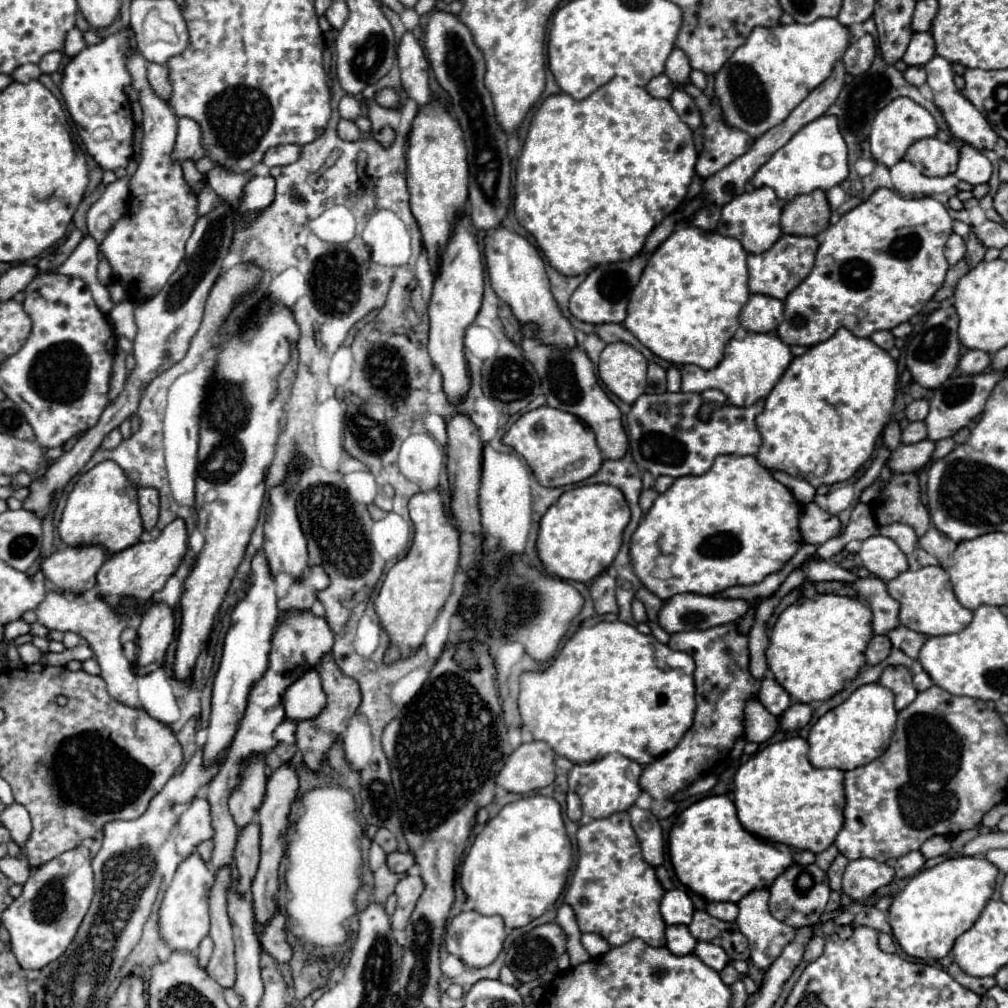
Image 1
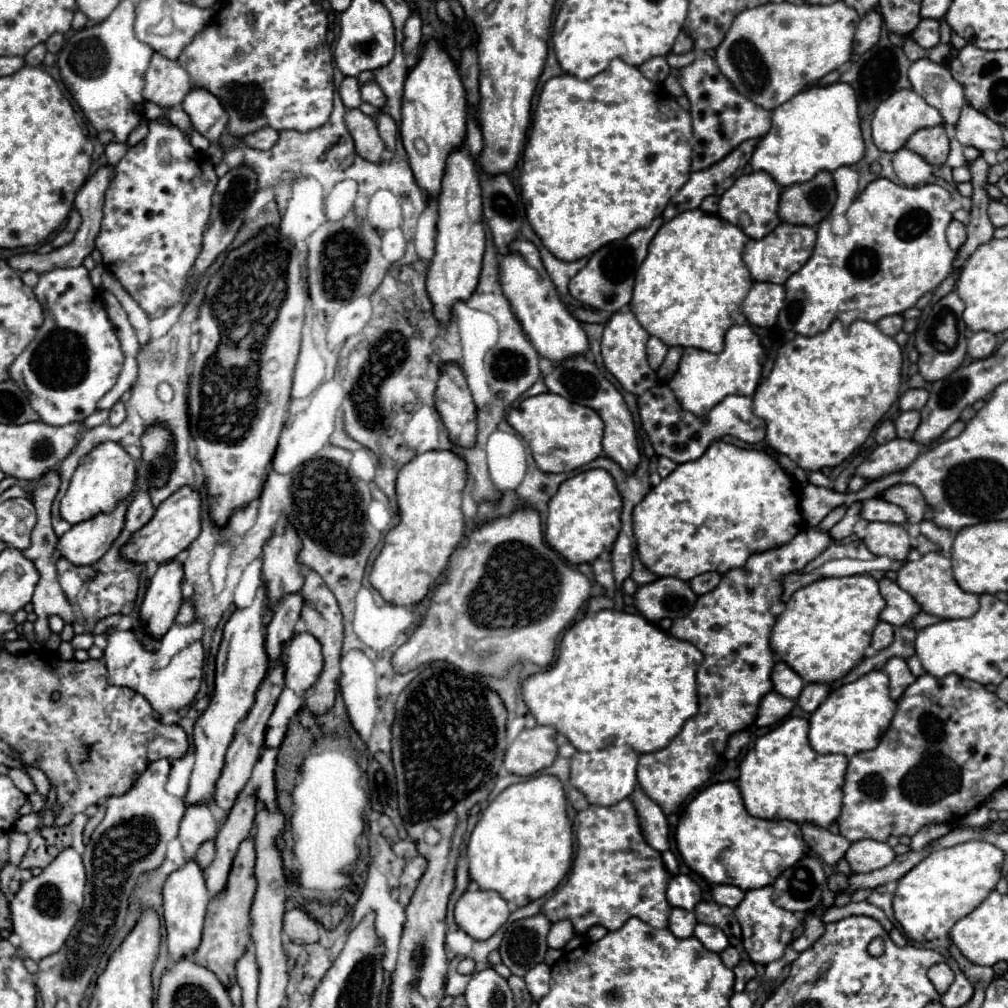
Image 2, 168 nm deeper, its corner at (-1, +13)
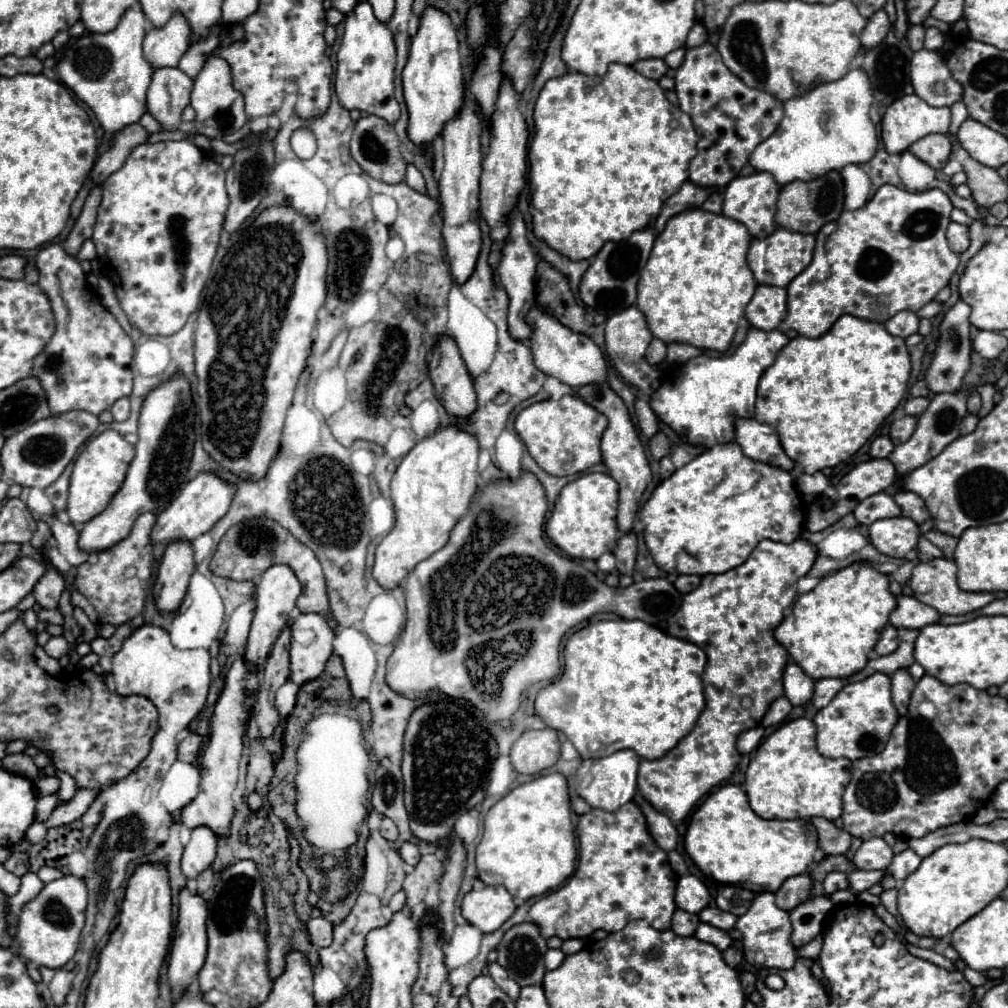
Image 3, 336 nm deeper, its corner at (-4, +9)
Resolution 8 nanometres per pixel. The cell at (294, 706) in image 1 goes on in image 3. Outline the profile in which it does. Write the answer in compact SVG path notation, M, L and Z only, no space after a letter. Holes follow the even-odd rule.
M299 613L293 623L291 623L291 679L297 685L303 685L309 679L317 679L323 669L327 659L333 653L333 637L335 631L327 623L325 615L321 613Z

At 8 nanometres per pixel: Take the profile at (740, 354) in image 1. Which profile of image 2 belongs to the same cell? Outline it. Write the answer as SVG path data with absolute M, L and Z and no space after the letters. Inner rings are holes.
M734 325L728 329L724 351L718 355L702 349L684 349L680 367L668 385L676 393L682 409L704 417L716 403L720 403L728 395L754 395L766 359L768 353L762 345L762 337L754 333L750 325Z

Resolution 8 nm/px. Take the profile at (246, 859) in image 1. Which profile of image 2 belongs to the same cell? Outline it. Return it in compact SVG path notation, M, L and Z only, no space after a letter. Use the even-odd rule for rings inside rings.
M244 839L240 843L236 857L234 857L230 877L228 877L228 889L224 891L224 897L214 897L208 903L202 941L200 941L200 947L192 955L192 961L212 969L216 973L216 977L220 977L220 981L226 987L236 983L234 981L234 963L236 963L236 957L240 957L240 953L244 953L244 949L248 947L248 941L250 941L250 937L248 937L248 923L250 923L248 913L250 913L250 903L254 897L254 891L256 891L254 861L256 861L254 841Z

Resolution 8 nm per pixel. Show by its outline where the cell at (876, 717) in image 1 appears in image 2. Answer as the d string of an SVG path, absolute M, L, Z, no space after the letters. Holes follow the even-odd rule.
M872 671L832 691L828 699L810 717L810 745L816 753L842 753L852 757L860 751L874 749L884 737L892 717L896 713L896 701L890 699L890 681L884 671Z

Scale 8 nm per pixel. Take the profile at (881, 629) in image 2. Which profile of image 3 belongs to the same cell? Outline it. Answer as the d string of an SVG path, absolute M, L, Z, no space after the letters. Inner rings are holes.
M887 625L883 629L883 633L881 633L881 639L875 645L875 651L877 651L877 655L889 655L889 653L893 653L897 649L897 645L899 645L897 629L893 625Z

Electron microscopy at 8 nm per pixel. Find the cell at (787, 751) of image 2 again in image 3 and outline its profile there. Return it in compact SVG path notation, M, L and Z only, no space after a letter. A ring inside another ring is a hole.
M799 717L775 729L755 751L747 767L745 793L751 809L763 819L813 819L841 817L841 797L851 781L849 759L827 759L815 747L815 723Z

